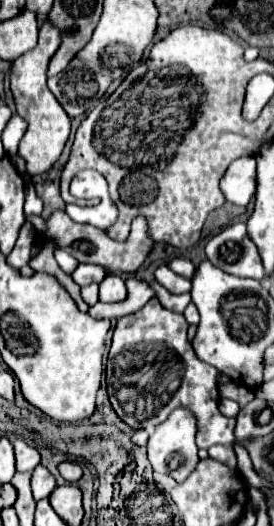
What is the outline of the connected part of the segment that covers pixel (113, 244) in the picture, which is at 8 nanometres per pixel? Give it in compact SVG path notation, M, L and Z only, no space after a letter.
M53 211L51 217L45 221L45 233L43 235L43 245L39 249L39 253L29 261L29 265L35 271L45 271L45 253L53 253L55 249L63 249L69 255L73 255L79 263L97 263L97 265L107 265L109 273L121 271L121 273L133 273L141 267L143 259L147 257L147 253L151 251L151 239L147 237L147 223L143 216L137 216L132 224L127 241L113 241L109 239L101 229L91 227L91 225L81 225L71 221L63 211Z

